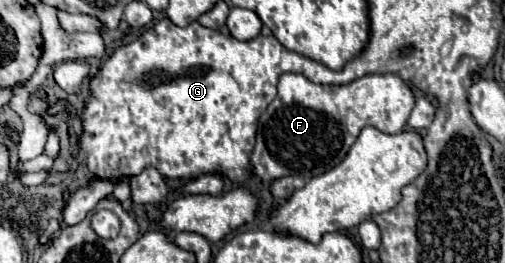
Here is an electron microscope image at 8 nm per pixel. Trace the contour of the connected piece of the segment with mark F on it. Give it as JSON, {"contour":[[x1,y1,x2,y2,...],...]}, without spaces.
{"contour":[[283,73,277,83,277,97,269,103,269,107,263,111,259,119,257,129,257,143,251,153,251,173,267,183,273,183,277,177,287,175,299,175,305,181,327,173,335,165,343,161,349,147,355,143,359,131,367,125,373,125,385,133,399,133,405,129,407,119,415,105,415,95,411,87,397,75,365,75,361,79,355,79,347,85,319,85,309,81,307,77,299,73]]}

